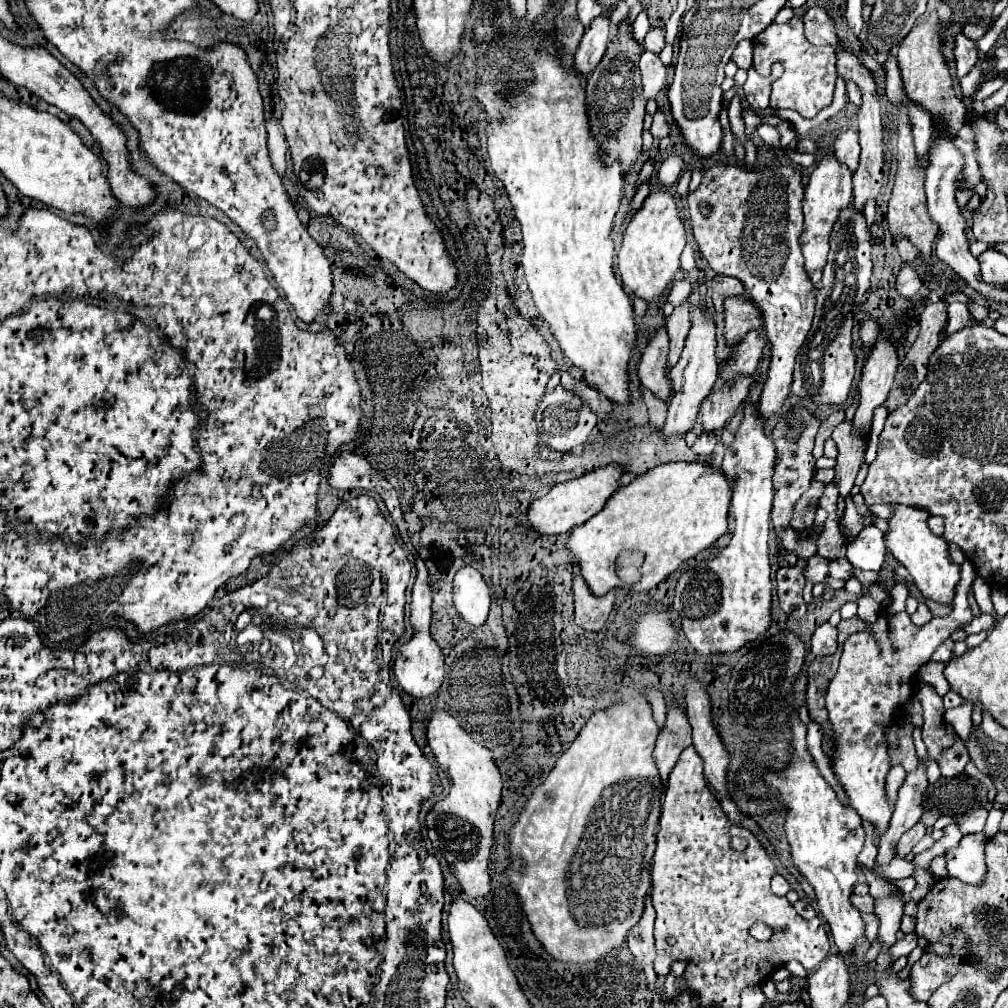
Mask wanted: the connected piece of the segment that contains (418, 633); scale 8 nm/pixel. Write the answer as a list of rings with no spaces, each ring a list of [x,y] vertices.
[[[416,566],[418,576],[412,588],[412,602],[410,602],[410,624],[412,624],[412,638],[400,646],[398,658],[394,662],[394,676],[400,684],[400,688],[410,694],[412,698],[428,698],[432,696],[444,680],[444,654],[436,640],[430,634],[430,604],[432,604],[432,594],[430,594],[430,584],[428,584],[428,572],[426,566]]]

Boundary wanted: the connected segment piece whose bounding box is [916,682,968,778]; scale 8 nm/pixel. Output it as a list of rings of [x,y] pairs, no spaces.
[[[918,684],[916,698],[924,708],[922,738],[928,754],[938,762],[942,776],[956,776],[968,764],[968,750],[958,736],[950,736],[942,726],[942,698],[932,684]]]

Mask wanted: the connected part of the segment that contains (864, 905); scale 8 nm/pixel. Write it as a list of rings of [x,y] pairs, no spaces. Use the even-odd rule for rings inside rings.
[[[852,894],[852,904],[860,910],[860,912],[874,912],[874,898],[870,896],[870,894],[866,894],[866,896],[856,896],[856,894]]]

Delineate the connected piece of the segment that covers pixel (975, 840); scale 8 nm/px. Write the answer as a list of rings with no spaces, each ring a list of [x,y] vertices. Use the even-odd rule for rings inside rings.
[[[966,834],[960,844],[946,852],[946,866],[950,876],[968,882],[968,884],[980,884],[986,874],[984,864],[984,846],[986,846],[986,834]]]

